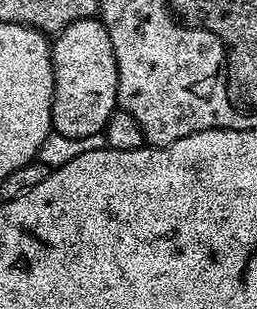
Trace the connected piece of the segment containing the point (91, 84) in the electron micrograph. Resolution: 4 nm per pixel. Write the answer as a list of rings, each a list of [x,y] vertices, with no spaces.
[[[101,19],[72,22],[72,26],[57,33],[52,40],[50,57],[54,63],[53,131],[64,134],[64,138],[88,138],[105,133],[108,118],[118,107],[118,71],[116,54],[112,54],[112,38],[108,38],[108,30]]]

